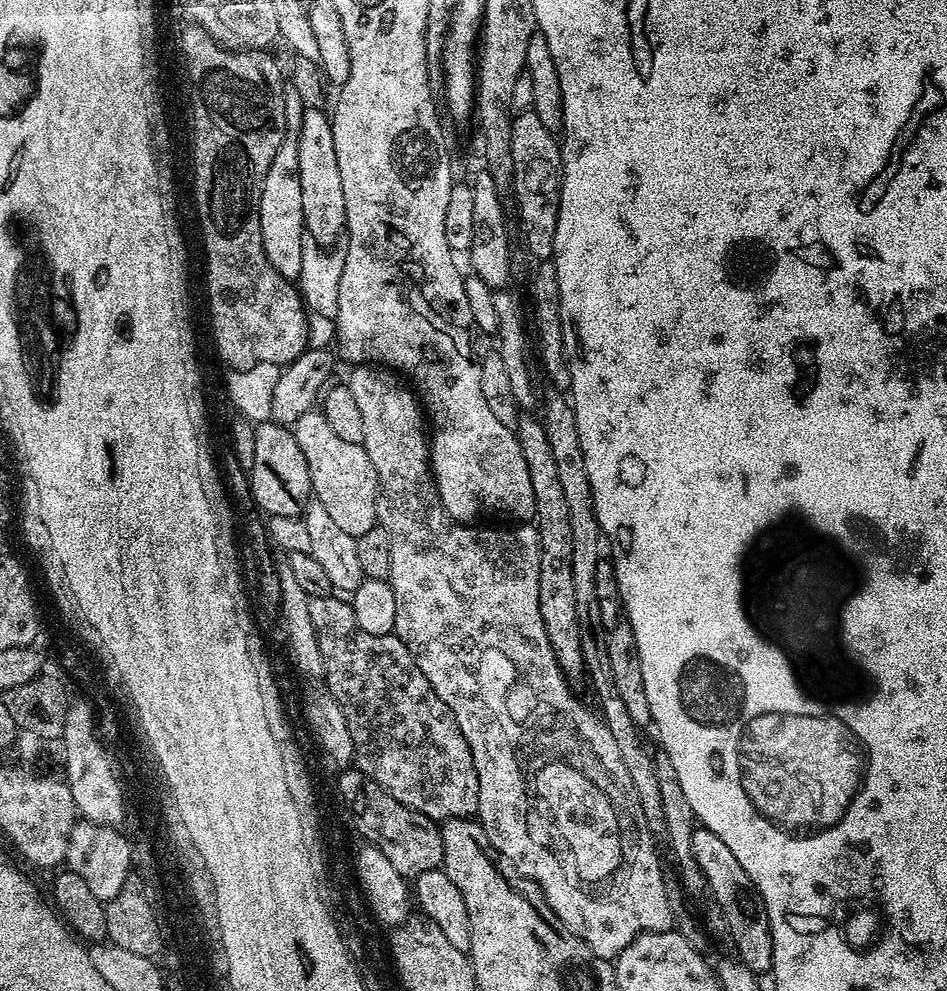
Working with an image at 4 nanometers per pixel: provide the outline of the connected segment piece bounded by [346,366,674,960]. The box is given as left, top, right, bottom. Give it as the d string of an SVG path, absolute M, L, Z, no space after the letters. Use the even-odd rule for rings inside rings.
M356 366L351 369L353 372L346 377L346 383L350 394L354 394L355 402L358 406L358 411L362 414L362 438L364 439L364 449L366 454L370 454L370 463L374 465L374 474L378 478L378 486L380 492L376 496L376 518L379 527L386 529L390 534L390 574L388 580L394 590L394 606L396 607L396 630L395 636L406 646L406 650L410 650L410 654L414 658L414 662L418 666L418 670L422 670L422 674L426 674L426 682L430 682L430 686L434 686L434 694L438 694L438 698L442 698L442 702L446 702L446 706L450 706L450 710L454 714L454 718L458 722L458 730L462 730L462 738L466 738L466 742L470 746L470 754L474 758L474 770L478 774L478 806L476 811L478 819L483 824L486 834L490 838L493 849L505 861L509 860L522 875L528 879L535 887L539 888L544 894L544 901L547 902L551 915L568 931L572 932L580 940L586 942L586 946L590 946L590 950L594 950L594 954L598 954L604 960L612 960L619 956L622 950L626 950L626 946L630 946L630 942L634 942L636 936L641 936L644 932L667 932L673 927L674 916L672 920L672 900L668 897L668 892L664 889L664 874L660 870L660 856L656 853L656 844L654 841L654 833L648 829L646 818L642 814L642 802L638 798L638 790L634 790L634 782L630 778L630 770L626 770L626 762L622 762L622 754L618 754L618 742L614 742L614 734L610 734L608 725L595 711L591 712L578 697L572 693L572 688L568 685L569 677L560 669L558 658L554 654L554 650L550 646L550 638L546 634L546 626L542 622L542 606L538 602L538 574L540 573L540 539L538 538L538 530L528 522L521 523L519 526L508 526L512 528L472 528L471 523L457 522L452 520L444 512L444 507L440 504L440 495L436 493L436 481L432 479L432 461L430 459L430 440L424 436L424 424L426 428L426 420L422 415L422 404L418 399L417 393L411 387L400 385L401 377L395 371L385 370L380 366Z

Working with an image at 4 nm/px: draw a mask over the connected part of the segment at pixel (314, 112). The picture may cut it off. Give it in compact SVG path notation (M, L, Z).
M305 107L296 142L307 235L322 245L335 245L339 241L336 239L339 236L341 239L346 232L346 197L342 194L342 170L338 170L338 156L334 154L334 134L329 115L319 108Z

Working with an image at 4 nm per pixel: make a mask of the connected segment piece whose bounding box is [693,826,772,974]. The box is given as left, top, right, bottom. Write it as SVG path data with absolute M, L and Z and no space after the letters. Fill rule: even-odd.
M697 826L693 831L693 856L701 867L707 880L707 891L716 899L720 912L724 915L724 924L728 927L728 936L736 947L735 955L751 972L768 974L772 971L772 935L770 922L764 909L762 898L750 882L750 874L742 870L738 858L730 851L730 846L718 838L710 829Z

